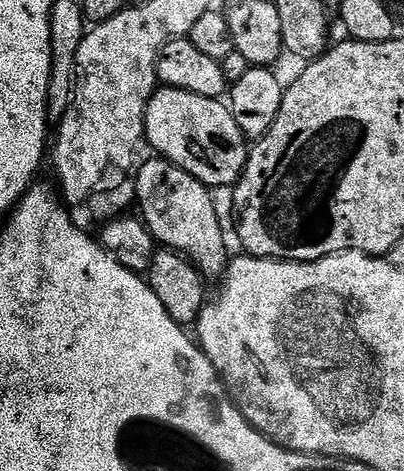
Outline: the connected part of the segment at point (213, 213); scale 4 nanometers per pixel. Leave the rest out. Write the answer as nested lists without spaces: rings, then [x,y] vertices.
[[[157,155],[151,158],[151,161],[146,161],[139,167],[138,178],[134,177],[132,181],[136,205],[142,208],[141,220],[159,246],[175,250],[187,257],[198,268],[203,278],[221,278],[228,264],[228,256],[226,257],[226,241],[222,238],[222,225],[218,222],[218,209],[214,206],[211,190],[202,180],[195,177],[189,168],[176,165],[173,160]]]

